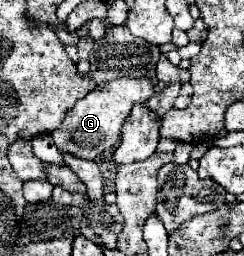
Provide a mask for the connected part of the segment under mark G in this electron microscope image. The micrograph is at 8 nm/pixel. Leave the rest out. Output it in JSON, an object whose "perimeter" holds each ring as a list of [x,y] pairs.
{"perimeter":[[[120,77],[108,81],[104,89],[92,89],[84,99],[66,113],[62,125],[52,131],[52,139],[62,153],[72,153],[76,157],[96,159],[104,151],[110,151],[118,145],[124,119],[128,117],[134,103],[146,103],[154,95],[152,81],[148,77]]]}

